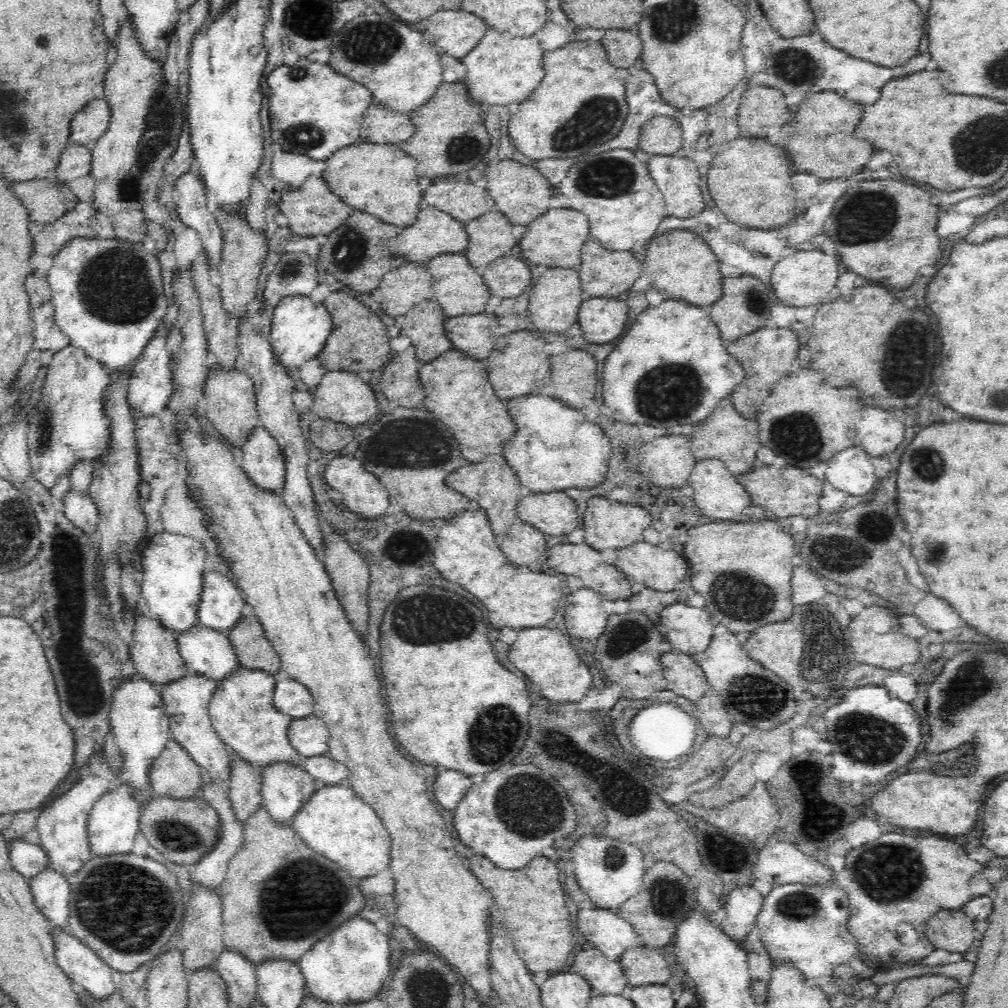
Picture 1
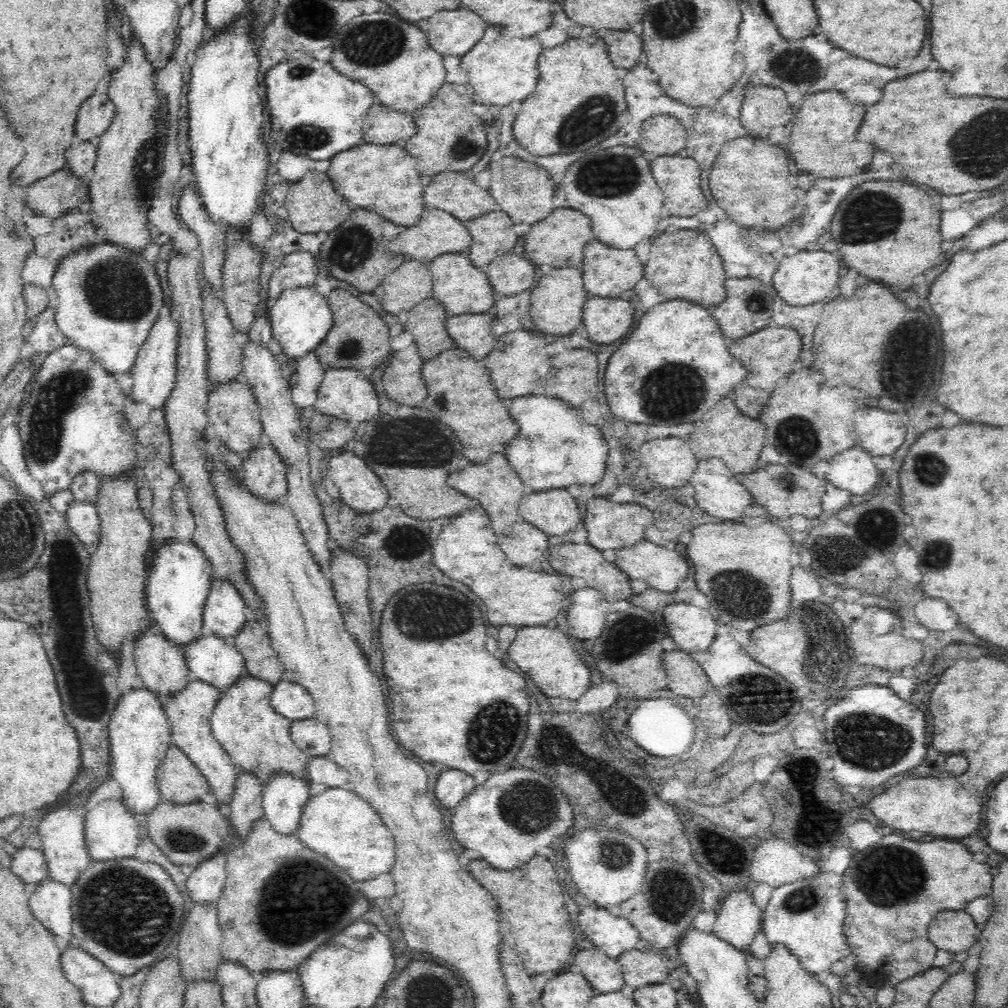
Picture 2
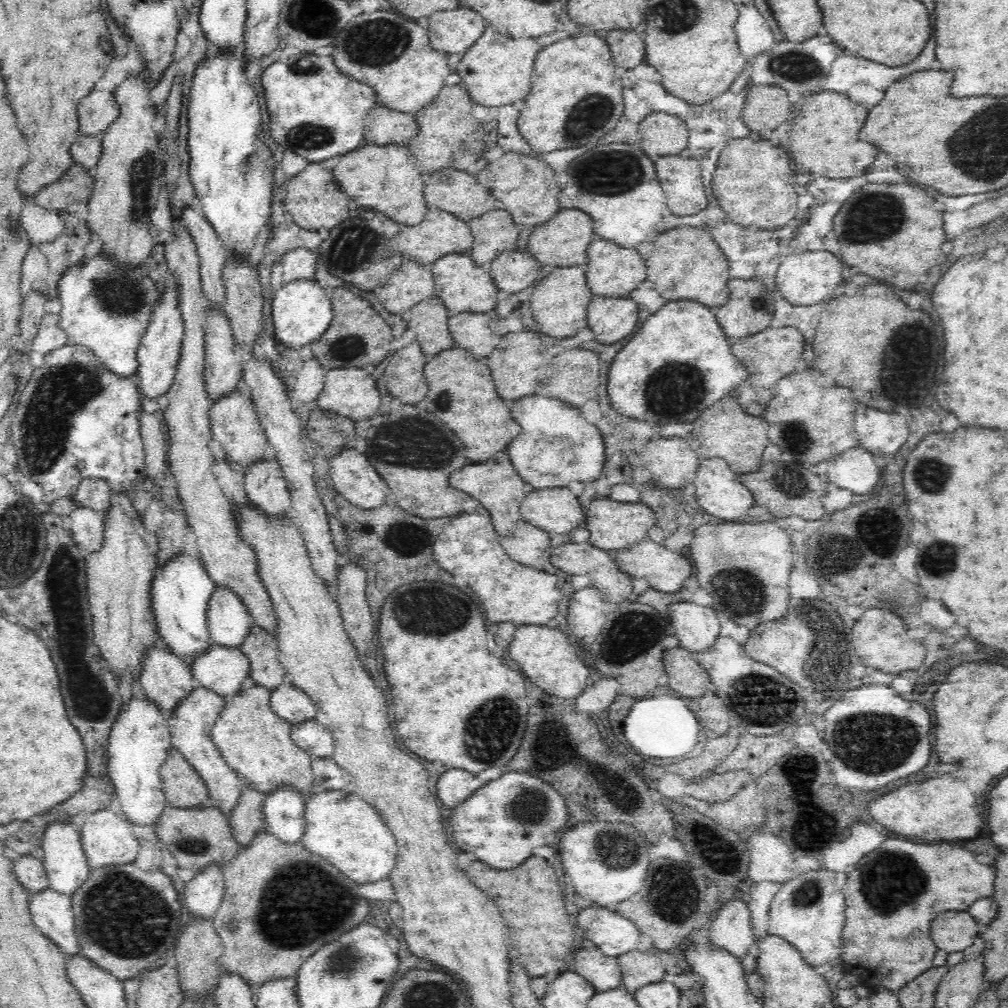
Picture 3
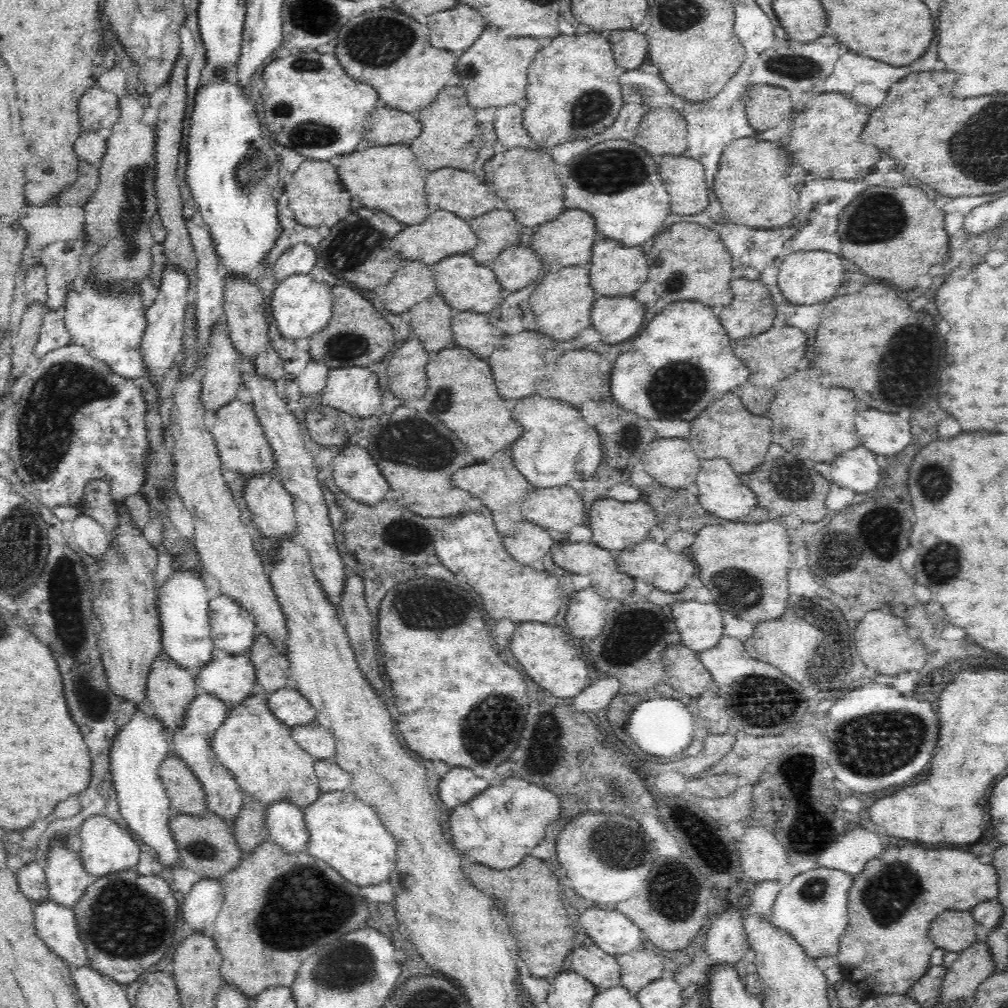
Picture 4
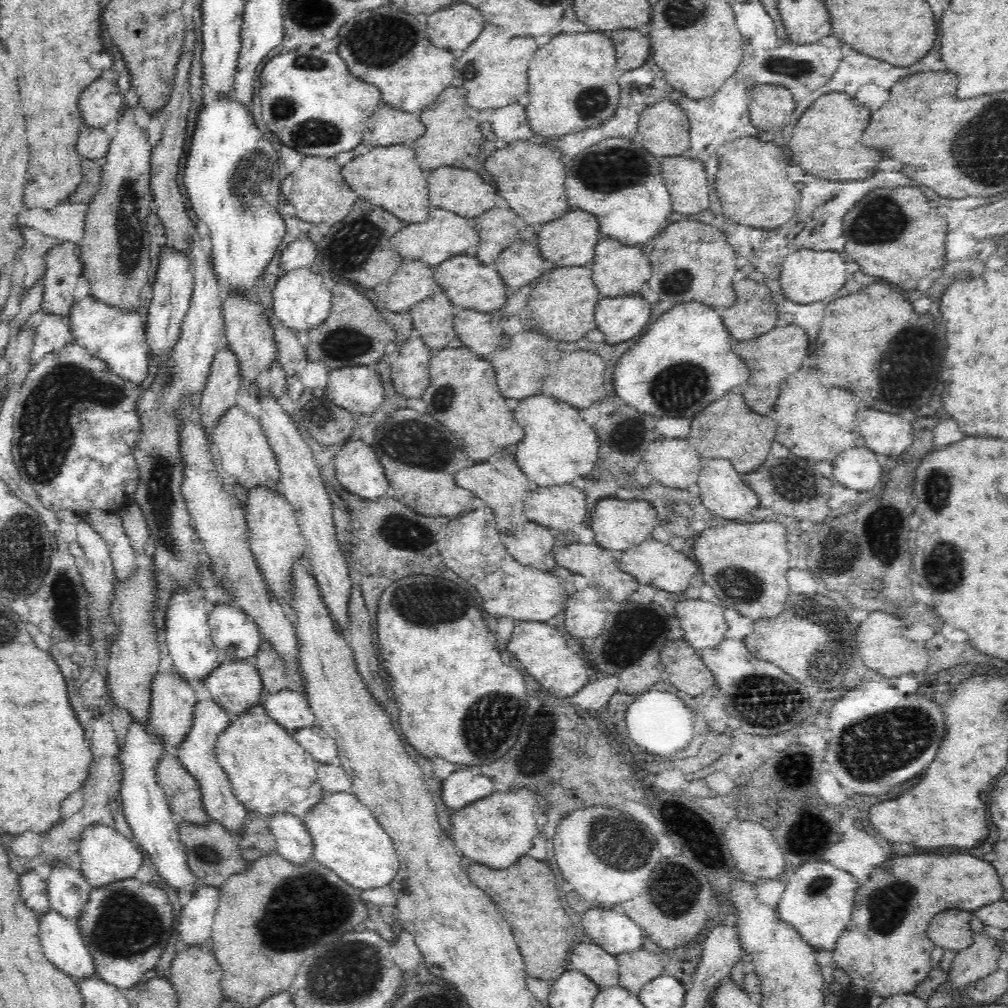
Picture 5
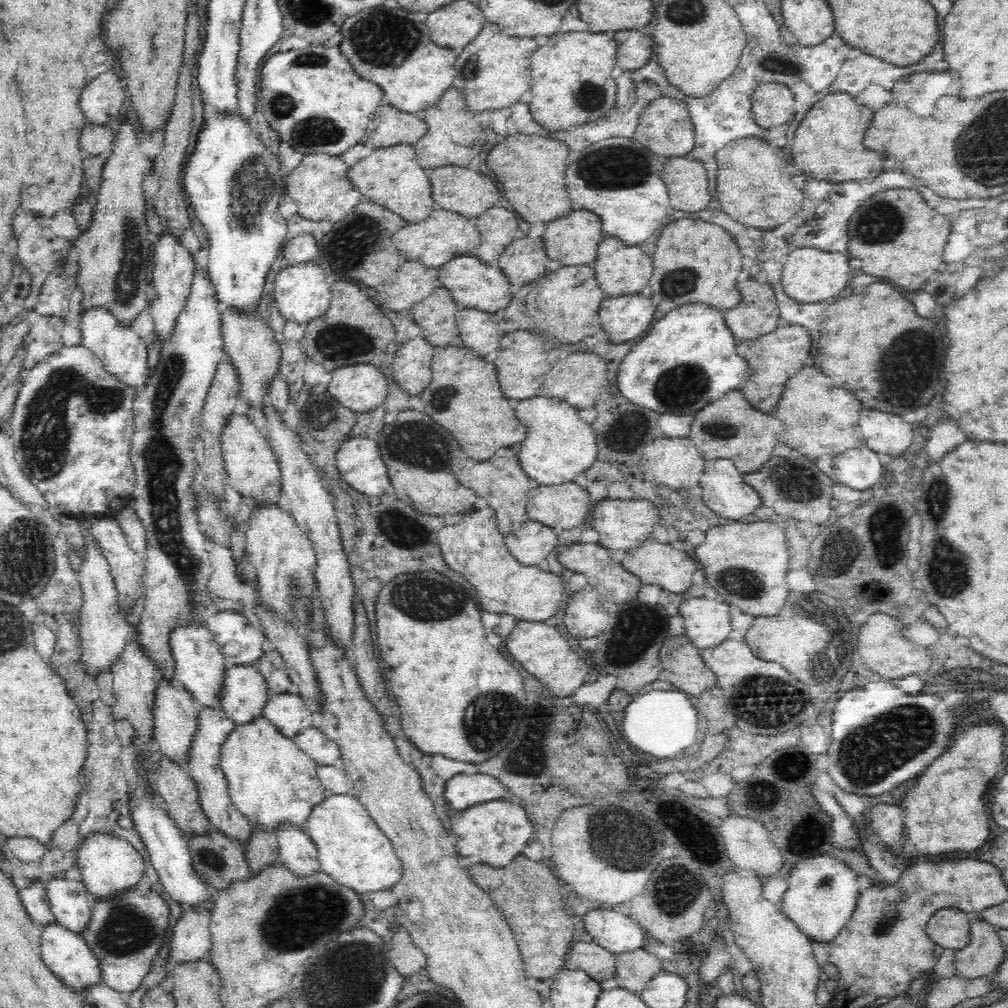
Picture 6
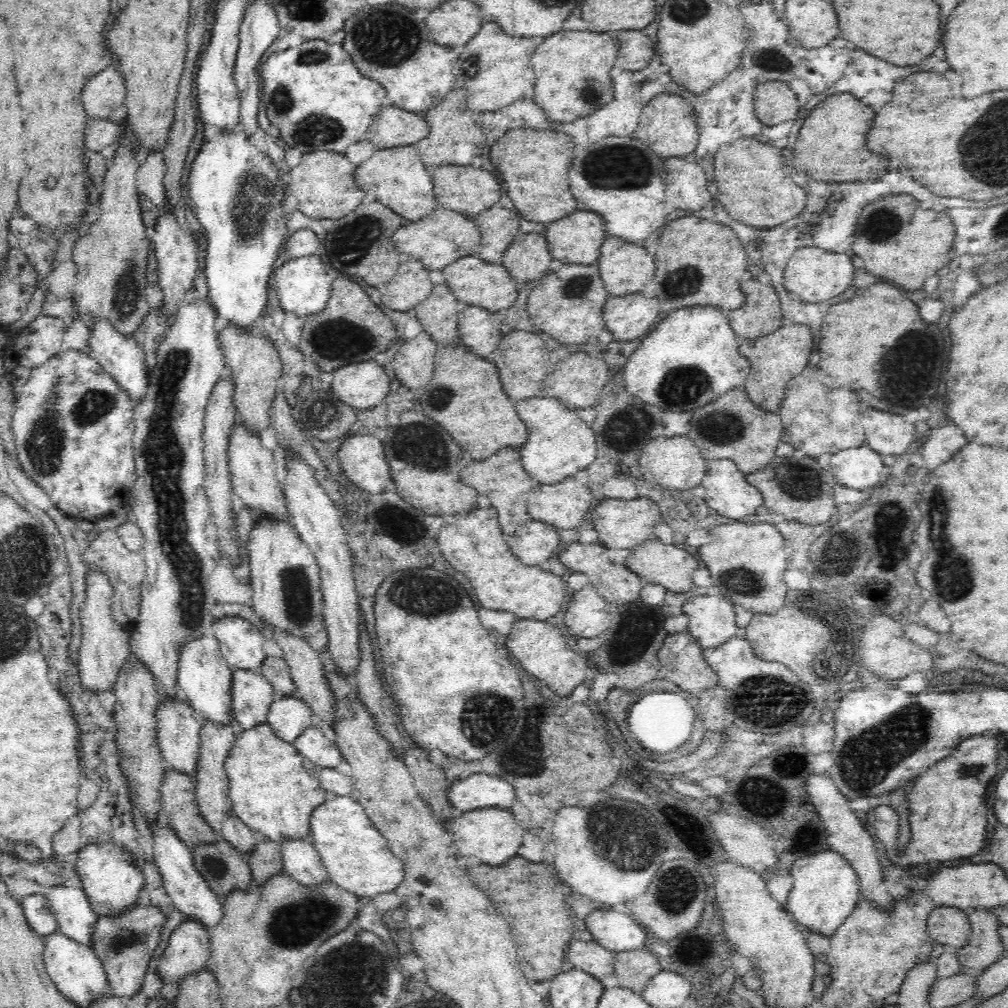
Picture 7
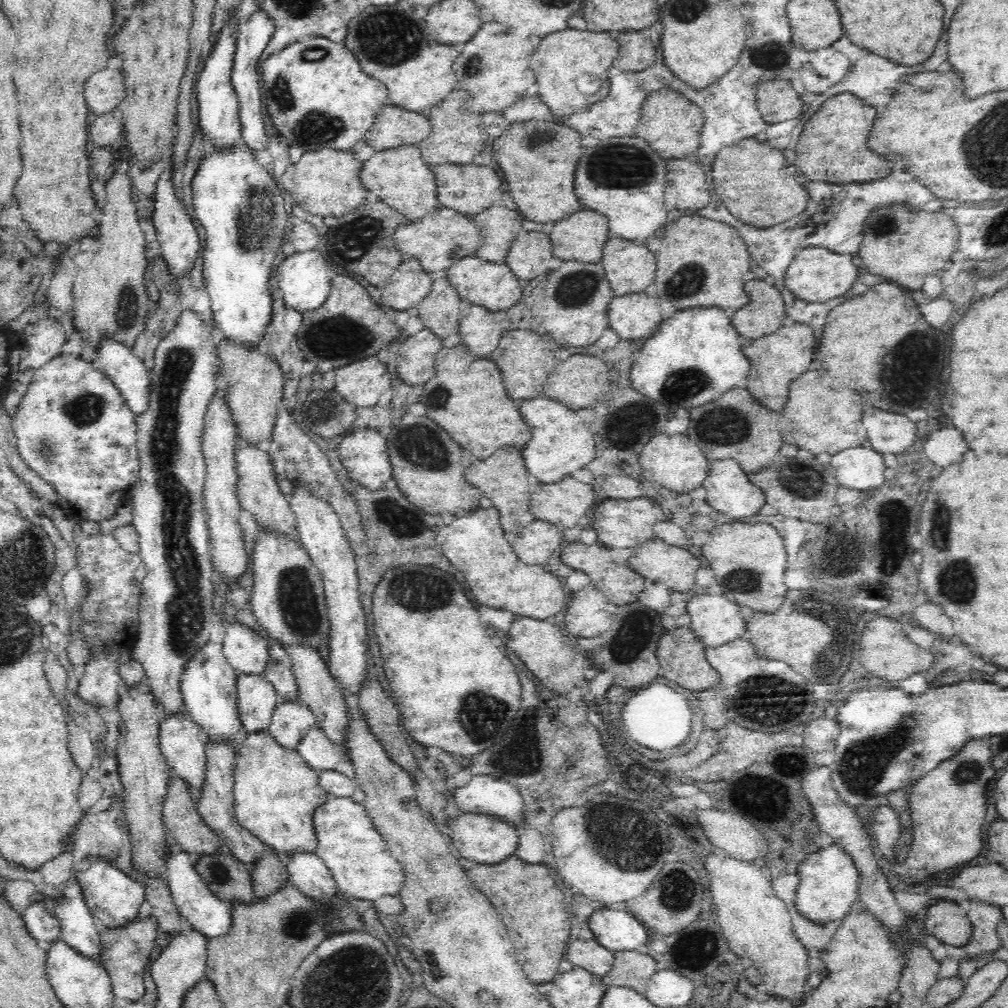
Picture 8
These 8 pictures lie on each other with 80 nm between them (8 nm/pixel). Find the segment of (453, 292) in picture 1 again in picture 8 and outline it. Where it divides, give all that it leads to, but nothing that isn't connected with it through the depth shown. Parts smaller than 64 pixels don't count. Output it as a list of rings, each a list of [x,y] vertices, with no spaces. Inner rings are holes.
[[[480,257],[461,258],[447,270],[447,279],[464,299],[466,304],[478,304],[488,311],[507,312],[516,306],[523,296],[523,287],[520,286],[520,279],[510,269],[508,263],[488,262]]]

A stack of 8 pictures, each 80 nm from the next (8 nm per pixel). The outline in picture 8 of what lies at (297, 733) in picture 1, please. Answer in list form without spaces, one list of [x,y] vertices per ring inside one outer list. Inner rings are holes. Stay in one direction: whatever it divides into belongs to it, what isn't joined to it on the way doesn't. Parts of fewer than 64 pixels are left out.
[[[317,726],[308,730],[308,734],[298,744],[297,751],[314,771],[335,770],[344,758],[343,748],[332,742]]]

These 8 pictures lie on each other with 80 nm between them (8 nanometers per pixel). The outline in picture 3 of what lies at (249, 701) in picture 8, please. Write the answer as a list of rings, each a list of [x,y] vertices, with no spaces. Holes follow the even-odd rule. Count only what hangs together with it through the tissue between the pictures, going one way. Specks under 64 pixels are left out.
[[[210,644],[208,652],[192,662],[198,685],[219,694],[225,700],[238,696],[250,682],[250,659],[235,648]]]

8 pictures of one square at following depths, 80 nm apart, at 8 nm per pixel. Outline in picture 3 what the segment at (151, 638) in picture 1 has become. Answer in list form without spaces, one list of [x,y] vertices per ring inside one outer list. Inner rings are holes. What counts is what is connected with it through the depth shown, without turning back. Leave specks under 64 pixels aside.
[[[156,644],[156,648],[152,648],[146,654],[146,662],[144,662],[144,672],[140,674],[140,685],[142,686],[142,694],[151,702],[159,712],[167,718],[170,714],[176,712],[178,704],[182,700],[186,700],[194,690],[198,687],[197,680],[193,677],[192,669],[183,660],[179,660],[174,656],[165,645]]]

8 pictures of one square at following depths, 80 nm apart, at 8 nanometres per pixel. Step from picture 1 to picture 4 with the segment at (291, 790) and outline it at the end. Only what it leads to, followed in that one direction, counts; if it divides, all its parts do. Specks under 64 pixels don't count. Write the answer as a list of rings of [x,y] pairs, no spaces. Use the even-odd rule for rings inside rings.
[[[281,801],[268,806],[266,814],[266,828],[269,830],[272,841],[284,853],[298,856],[307,852],[310,834],[302,810]]]

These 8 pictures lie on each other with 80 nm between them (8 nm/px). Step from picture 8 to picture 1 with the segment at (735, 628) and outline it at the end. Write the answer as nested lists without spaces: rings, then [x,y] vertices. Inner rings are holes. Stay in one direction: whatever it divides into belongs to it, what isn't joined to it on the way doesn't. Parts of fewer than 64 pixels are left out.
[[[674,602],[666,606],[660,614],[660,626],[665,634],[665,640],[672,643],[672,650],[693,655],[708,648],[714,638],[714,623],[710,614],[702,608],[686,605],[685,602]]]

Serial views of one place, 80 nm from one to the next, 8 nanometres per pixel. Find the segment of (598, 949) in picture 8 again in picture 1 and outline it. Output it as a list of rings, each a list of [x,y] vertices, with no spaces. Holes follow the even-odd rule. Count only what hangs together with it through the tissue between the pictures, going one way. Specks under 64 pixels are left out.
[[[596,949],[581,950],[575,956],[572,972],[580,973],[592,987],[592,996],[626,994],[627,976],[620,961],[608,958]]]

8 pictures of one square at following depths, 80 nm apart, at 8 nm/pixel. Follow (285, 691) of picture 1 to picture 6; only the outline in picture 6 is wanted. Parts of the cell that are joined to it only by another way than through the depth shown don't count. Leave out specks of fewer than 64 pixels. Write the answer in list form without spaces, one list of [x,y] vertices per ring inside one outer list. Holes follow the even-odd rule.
[[[293,690],[270,697],[263,716],[275,725],[282,736],[293,739],[311,727],[312,714],[311,705]]]

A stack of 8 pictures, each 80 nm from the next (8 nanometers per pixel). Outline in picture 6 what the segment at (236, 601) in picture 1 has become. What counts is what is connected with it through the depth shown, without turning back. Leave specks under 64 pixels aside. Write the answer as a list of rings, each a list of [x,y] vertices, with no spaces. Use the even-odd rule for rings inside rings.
[[[222,610],[208,618],[207,626],[224,655],[226,668],[257,664],[264,651],[264,632],[258,631],[241,612]]]

